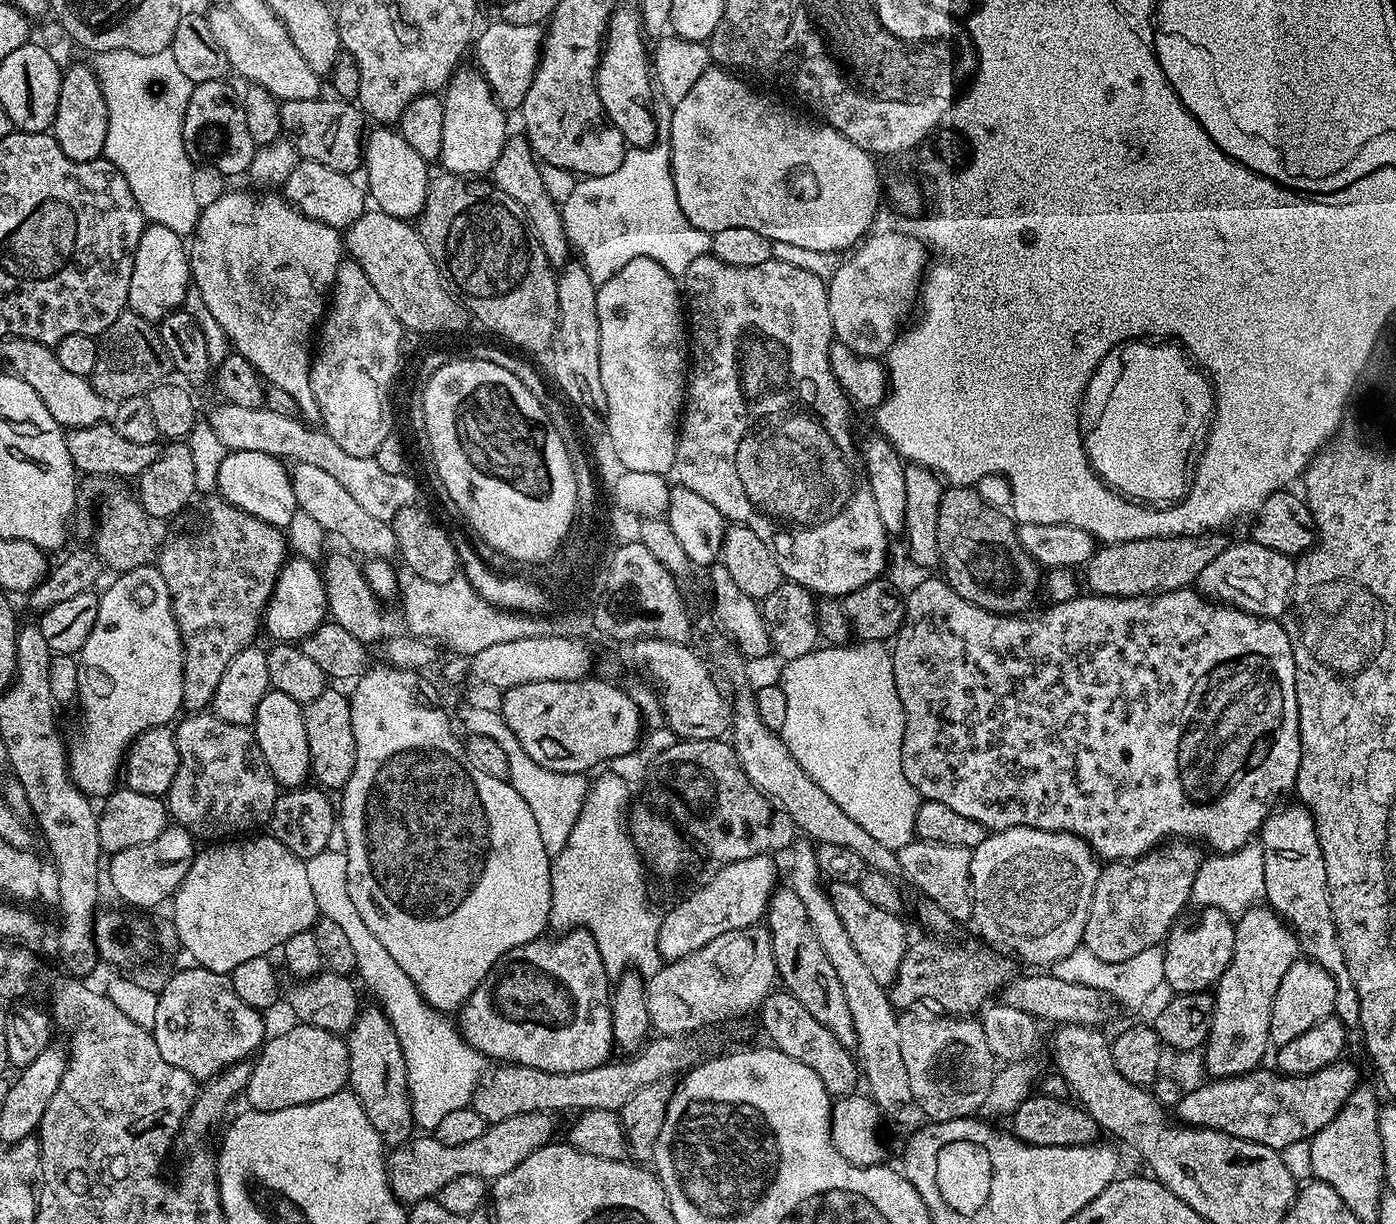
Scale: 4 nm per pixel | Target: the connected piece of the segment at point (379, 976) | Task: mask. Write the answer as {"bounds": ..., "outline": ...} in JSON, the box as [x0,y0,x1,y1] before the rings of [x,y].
{"bounds":[304,846,486,1130],"outline":[[[329,846],[322,854],[314,854],[314,858],[304,861],[306,879],[310,882],[310,891],[314,893],[316,910],[320,916],[330,918],[330,922],[334,922],[345,932],[346,938],[354,950],[358,977],[360,976],[365,986],[372,991],[372,996],[376,999],[373,1001],[387,1014],[394,1026],[394,1034],[398,1034],[398,1042],[402,1046],[402,1054],[406,1058],[408,1093],[412,1099],[412,1118],[415,1127],[420,1130],[434,1130],[438,1126],[438,1122],[442,1122],[442,1118],[446,1118],[446,1114],[471,1105],[476,1087],[479,1086],[486,1072],[486,1068],[484,1069],[486,1057],[478,1050],[474,1050],[474,1046],[470,1046],[464,1041],[457,1025],[453,1021],[452,1024],[448,1021],[451,1019],[445,1018],[424,1001],[418,986],[414,986],[414,982],[410,982],[410,974],[406,974],[406,970],[402,970],[402,966],[398,966],[398,962],[394,962],[392,955],[386,951],[386,946],[382,946],[382,942],[378,942],[378,938],[374,938],[374,933],[367,928],[366,922],[362,922],[354,902],[350,899],[350,886],[346,882],[347,861],[343,850],[336,849],[335,852],[335,847],[332,846]]]}

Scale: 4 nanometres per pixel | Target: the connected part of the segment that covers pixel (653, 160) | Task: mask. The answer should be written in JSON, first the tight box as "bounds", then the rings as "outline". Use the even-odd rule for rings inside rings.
{"bounds":[562,98,713,286],"outline":[[[663,98],[654,104],[656,113],[656,140],[649,148],[629,147],[622,158],[622,166],[610,174],[601,176],[586,176],[577,179],[570,198],[562,202],[564,225],[568,235],[569,245],[576,248],[578,259],[583,264],[586,274],[597,286],[605,284],[626,262],[634,262],[639,256],[652,256],[658,260],[666,271],[674,277],[683,278],[690,262],[694,258],[709,255],[712,251],[713,233],[698,230],[682,214],[682,206],[678,206],[678,194],[674,190],[672,177],[672,151],[670,150],[670,126],[672,125],[672,110],[674,104]]]}

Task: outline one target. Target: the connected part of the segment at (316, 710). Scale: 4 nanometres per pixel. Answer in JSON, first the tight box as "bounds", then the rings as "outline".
{"bounds":[303,687,356,790],"outline":[[[339,687],[325,688],[314,702],[303,705],[306,722],[306,742],[310,742],[311,779],[325,790],[343,790],[354,774],[356,742],[354,740],[354,722],[352,721],[352,701],[339,692]]]}

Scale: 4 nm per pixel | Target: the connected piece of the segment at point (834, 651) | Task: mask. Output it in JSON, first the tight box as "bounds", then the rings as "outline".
{"bounds":[778,640,922,849],"outline":[[[865,640],[856,644],[854,648],[853,646],[817,646],[811,652],[802,654],[802,658],[789,660],[782,666],[784,668],[778,677],[778,683],[786,699],[786,717],[780,737],[790,750],[791,756],[798,762],[798,766],[802,766],[802,770],[806,770],[806,774],[810,774],[810,778],[814,778],[814,782],[818,782],[818,786],[822,786],[822,790],[826,790],[826,794],[830,794],[830,798],[834,798],[834,802],[838,802],[838,806],[842,806],[842,810],[846,810],[846,814],[850,814],[850,818],[854,818],[854,822],[858,822],[858,826],[862,826],[862,830],[870,834],[870,838],[882,842],[882,846],[887,848],[900,849],[916,836],[916,819],[922,797],[918,794],[918,790],[914,790],[914,786],[910,786],[910,778],[906,778],[906,770],[902,766],[904,711],[902,702],[898,698],[898,686],[894,682],[892,653],[889,645],[882,640]]]}

